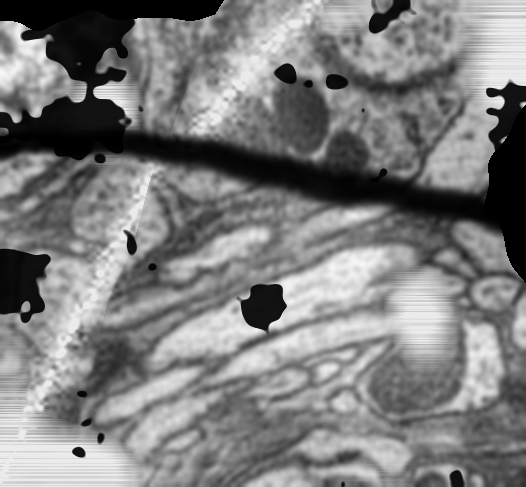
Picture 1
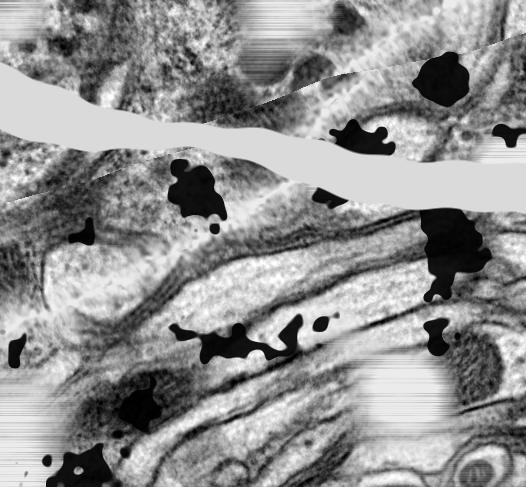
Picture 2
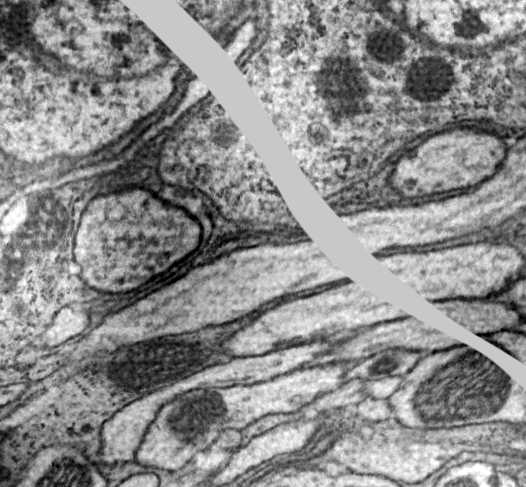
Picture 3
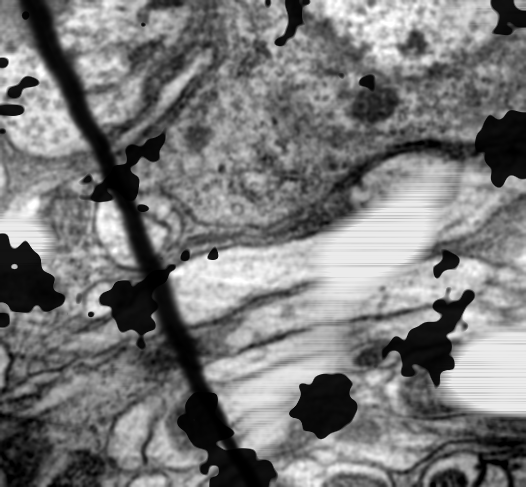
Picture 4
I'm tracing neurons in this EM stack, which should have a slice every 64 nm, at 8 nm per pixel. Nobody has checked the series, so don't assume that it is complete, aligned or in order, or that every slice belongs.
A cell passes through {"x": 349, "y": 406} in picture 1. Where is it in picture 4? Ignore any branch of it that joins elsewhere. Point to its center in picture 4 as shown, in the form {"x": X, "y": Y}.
{"x": 369, "y": 396}

